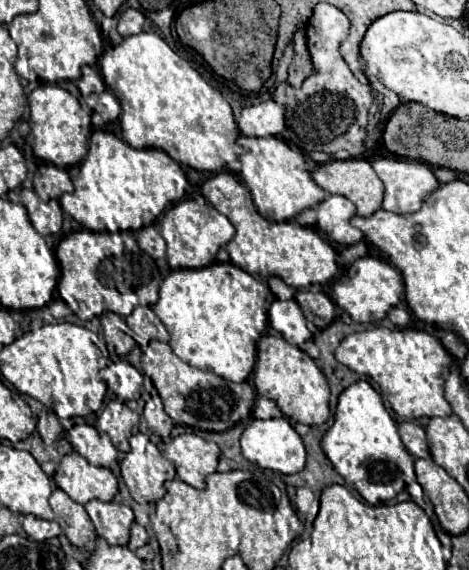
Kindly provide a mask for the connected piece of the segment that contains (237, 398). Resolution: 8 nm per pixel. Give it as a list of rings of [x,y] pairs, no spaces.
[[[151,340],[141,356],[141,368],[143,372],[153,380],[165,412],[177,422],[185,424],[197,430],[209,430],[209,432],[223,432],[235,426],[237,422],[249,418],[253,402],[255,402],[255,390],[249,382],[229,382],[213,372],[193,368],[185,362],[181,362],[171,346],[161,340]]]

